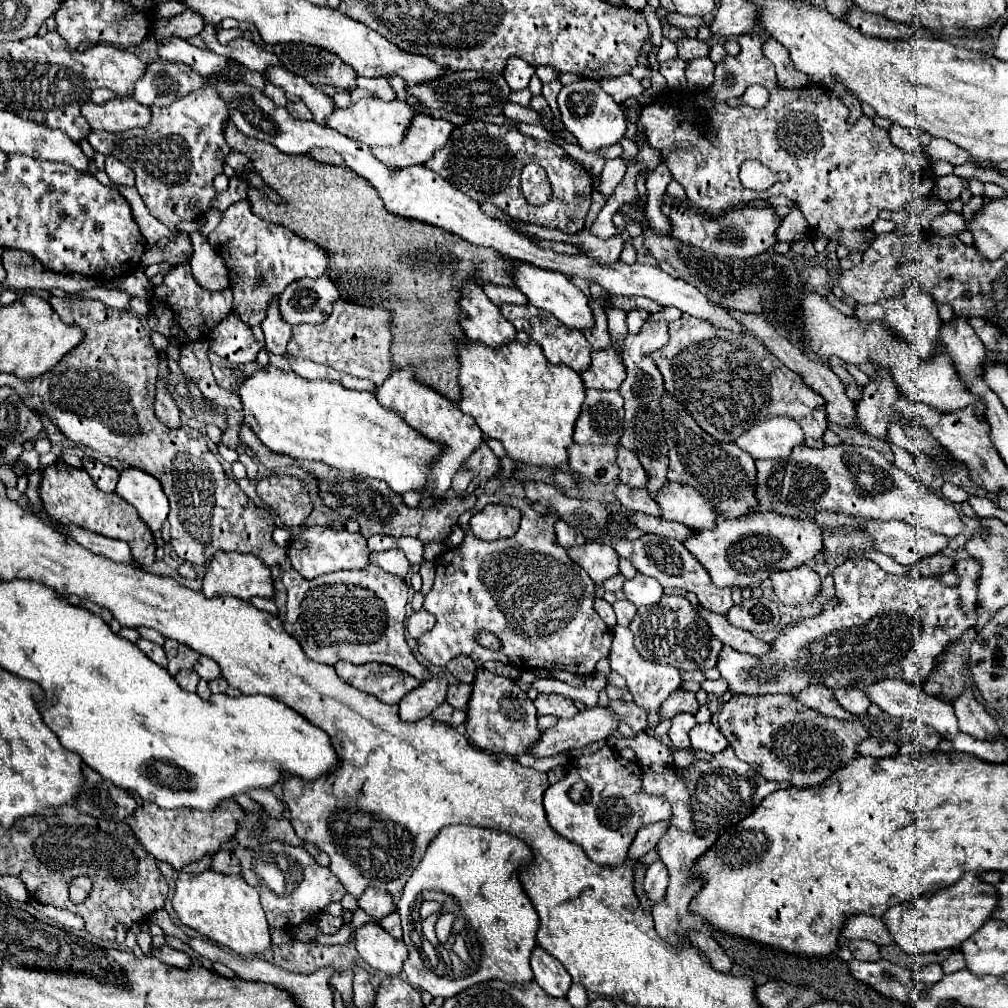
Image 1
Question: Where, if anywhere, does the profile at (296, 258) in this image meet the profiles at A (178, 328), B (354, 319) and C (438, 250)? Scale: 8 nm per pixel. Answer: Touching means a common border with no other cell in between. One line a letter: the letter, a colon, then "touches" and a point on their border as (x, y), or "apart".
A: touches (232, 296)
B: apart
C: touches (291, 231)

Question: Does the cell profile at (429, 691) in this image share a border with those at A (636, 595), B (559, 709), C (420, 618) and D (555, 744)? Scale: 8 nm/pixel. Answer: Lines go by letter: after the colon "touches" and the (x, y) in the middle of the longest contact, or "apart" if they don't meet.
A: apart
B: apart
C: apart
D: apart

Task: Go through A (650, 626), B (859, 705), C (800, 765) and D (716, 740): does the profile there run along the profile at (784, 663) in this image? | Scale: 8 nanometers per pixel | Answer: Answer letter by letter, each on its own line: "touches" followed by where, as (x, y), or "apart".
A: touches (718, 655)
B: touches (843, 687)
C: touches (761, 693)
D: apart

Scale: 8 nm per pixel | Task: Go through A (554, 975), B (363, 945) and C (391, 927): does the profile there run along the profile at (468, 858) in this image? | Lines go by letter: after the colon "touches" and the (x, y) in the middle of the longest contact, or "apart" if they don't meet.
A: touches (530, 963)
B: touches (407, 955)
C: touches (400, 924)

